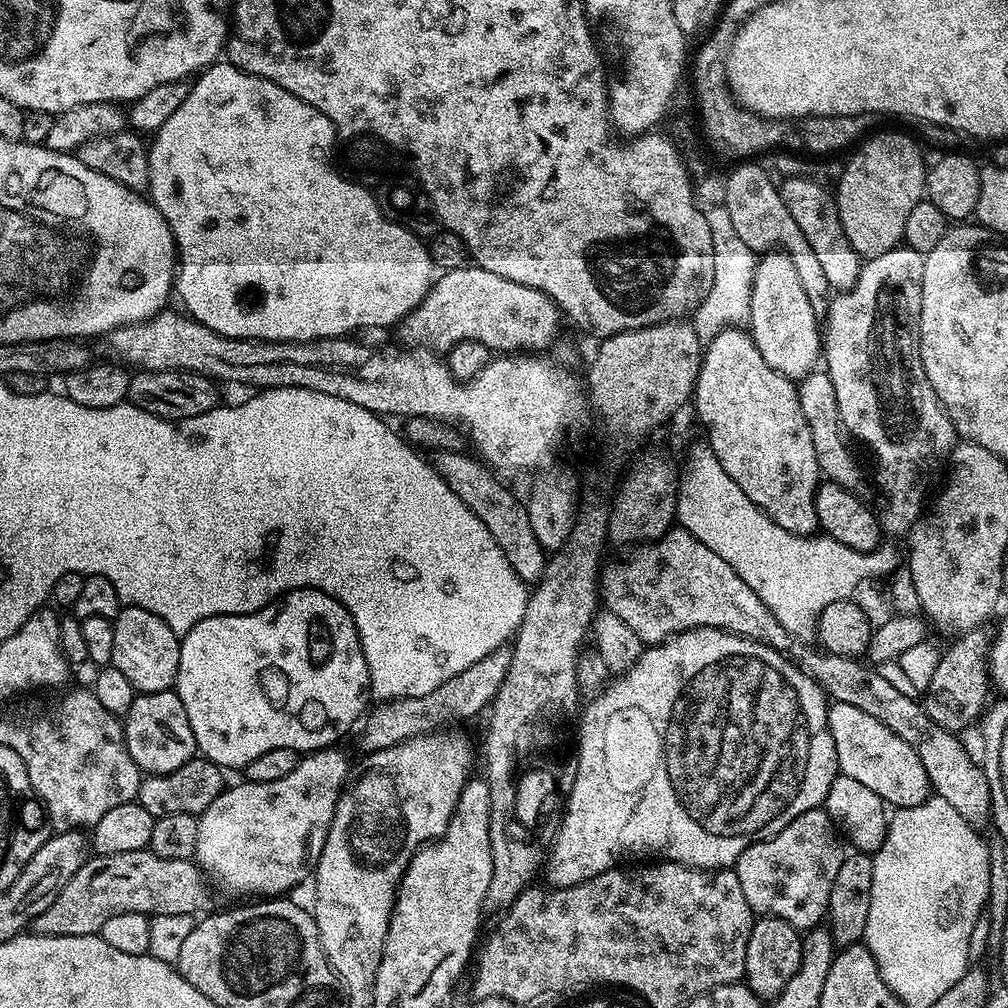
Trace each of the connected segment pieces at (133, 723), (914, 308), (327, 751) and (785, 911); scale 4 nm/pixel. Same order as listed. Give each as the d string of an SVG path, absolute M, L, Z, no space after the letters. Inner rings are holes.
M175 690L136 694L122 716L122 723L130 758L134 758L141 773L173 772L197 755L194 730L190 730L190 718L186 718L186 706L182 706L182 698L178 698Z
M897 246L886 250L886 254L865 259L860 266L860 273L852 288L844 292L836 292L829 299L826 311L822 316L822 364L830 378L830 386L834 386L834 398L838 402L841 429L847 435L852 435L860 444L865 444L872 451L876 459L876 480L884 491L884 509L878 512L878 523L885 533L907 533L912 525L920 519L926 508L924 495L928 492L928 475L940 464L940 459L951 453L953 444L957 443L956 428L950 418L944 413L944 407L934 394L934 386L930 386L930 378L926 378L926 370L922 366L920 353L920 311L922 310L922 270L924 269L924 256L907 246Z
M325 746L301 755L294 770L274 782L239 782L225 787L219 796L210 802L205 812L198 816L198 836L195 863L213 881L217 880L232 892L257 892L257 897L272 898L284 894L300 880L304 872L304 859L308 856L308 843L313 846L323 844L336 803L340 800L342 785L349 779L350 764L336 746Z
M818 807L798 814L773 836L757 838L745 846L735 862L734 871L739 885L742 886L742 894L746 894L746 902L752 907L753 913L777 916L787 924L793 924L797 930L817 927L825 919L830 890L834 886L835 876L838 875L838 866L842 866L846 855L845 849L840 849L840 844L842 845L842 840L836 825L823 807Z

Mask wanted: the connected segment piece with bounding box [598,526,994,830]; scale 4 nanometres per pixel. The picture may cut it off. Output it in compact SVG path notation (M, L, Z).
M673 526L660 539L645 543L633 552L636 552L633 556L603 569L598 580L598 592L603 607L618 614L618 618L622 618L622 622L638 634L645 646L662 644L678 632L721 628L747 640L762 642L775 652L790 653L794 663L833 701L849 703L864 710L898 734L903 742L908 742L925 766L931 791L950 802L950 806L954 806L968 824L980 830L984 823L989 823L994 788L983 767L972 761L971 754L959 740L961 737L935 724L925 714L923 703L919 699L911 700L899 683L896 685L894 681L887 680L880 673L883 671L867 663L859 664L859 659L830 654L816 646L808 648L812 646L804 642L794 643L793 637L789 636L782 622L774 618L766 602L762 602L762 598L758 598L758 594L754 594L754 590L750 590L750 586L746 586L746 582L742 582L742 578L738 578L738 574L734 574L734 570L718 558L718 554L714 554L714 550L710 550L710 546L702 546L702 542L698 542L698 538L685 528Z

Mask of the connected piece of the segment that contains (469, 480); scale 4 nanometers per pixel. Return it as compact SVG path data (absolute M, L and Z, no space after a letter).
M443 449L432 460L436 472L450 486L454 494L465 502L468 509L479 518L498 543L511 568L520 580L534 584L544 572L546 552L543 552L537 533L530 529L527 505L517 498L495 477L484 462L473 455L466 456L460 450Z

